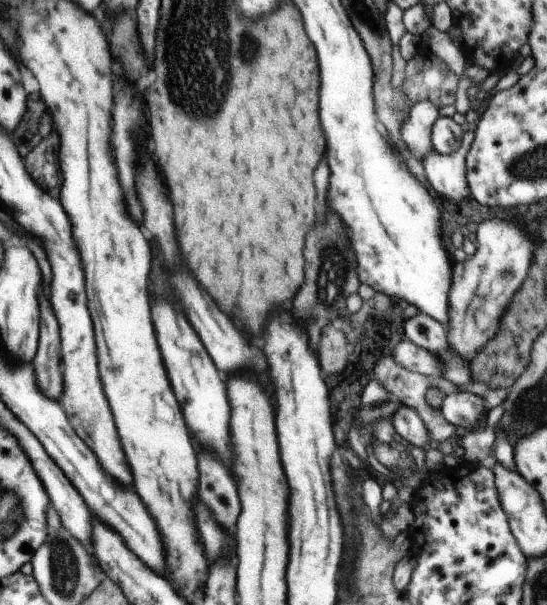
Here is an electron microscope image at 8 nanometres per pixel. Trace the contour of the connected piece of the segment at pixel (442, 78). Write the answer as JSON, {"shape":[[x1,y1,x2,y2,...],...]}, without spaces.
{"shape":[[422,45,418,48,417,53,410,60,407,60,401,91,404,92,413,106,420,101,430,101,440,109,455,103,459,79,460,77,452,72,450,67,430,50,430,47]]}

